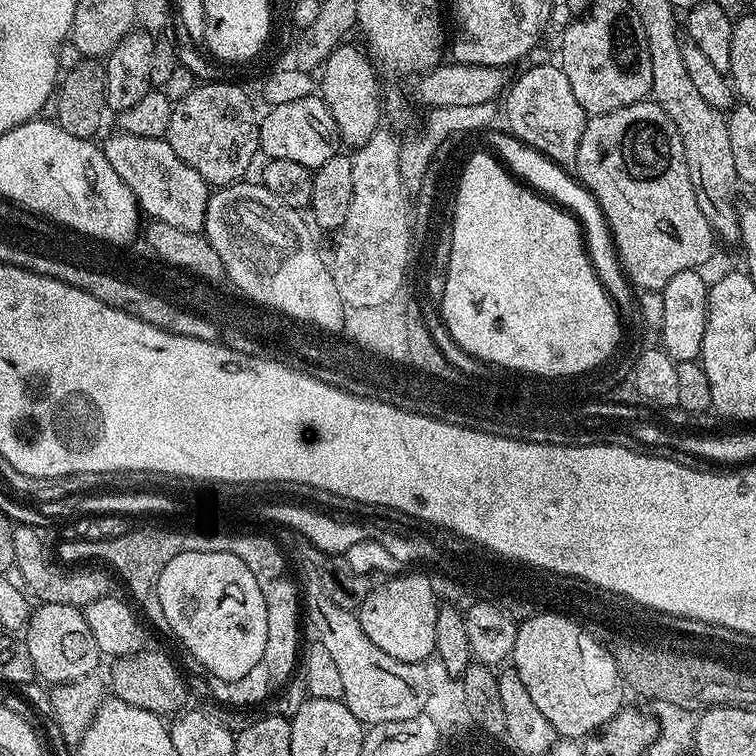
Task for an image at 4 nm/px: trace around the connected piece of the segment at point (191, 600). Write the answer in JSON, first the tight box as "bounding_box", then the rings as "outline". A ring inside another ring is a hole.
{"bounding_box":[156,553,266,680],"outline":[[[180,553],[175,558],[174,568],[177,568],[176,576],[174,573],[172,573],[172,570],[167,570],[162,573],[160,579],[156,583],[160,587],[160,589],[158,590],[158,602],[162,602],[162,614],[164,615],[164,624],[167,625],[167,627],[172,627],[173,630],[176,631],[176,636],[178,639],[180,639],[181,646],[184,647],[185,650],[188,651],[189,654],[192,655],[193,658],[196,659],[197,662],[205,668],[205,670],[207,671],[206,673],[209,677],[217,676],[218,678],[228,680],[245,677],[245,675],[249,673],[249,671],[253,669],[255,665],[259,664],[260,661],[263,661],[264,651],[266,650],[266,605],[264,602],[262,602],[262,590],[258,590],[258,581],[255,580],[254,574],[250,574],[250,570],[246,566],[246,562],[242,562],[242,558],[238,558],[234,554],[230,553]]]}

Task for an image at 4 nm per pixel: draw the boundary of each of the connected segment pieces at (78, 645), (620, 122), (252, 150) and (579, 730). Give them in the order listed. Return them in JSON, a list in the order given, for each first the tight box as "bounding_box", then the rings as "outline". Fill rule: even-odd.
[{"bounding_box":[22,603,102,686],"outline":[[[41,603],[36,607],[31,609],[22,632],[22,641],[29,648],[35,675],[49,680],[52,686],[88,678],[84,676],[90,675],[99,666],[102,653],[98,642],[94,642],[94,634],[90,634],[83,611],[65,604]]]},{"bounding_box":[574,98,714,292],"outline":[[[645,98],[637,104],[591,117],[578,142],[574,176],[588,188],[601,207],[623,272],[637,289],[663,292],[666,282],[670,282],[674,274],[703,269],[703,264],[711,258],[714,241],[712,223],[706,218],[705,205],[688,168],[682,138],[674,122],[670,122],[666,110],[651,99]]]},{"bounding_box":[166,82,260,186],"outline":[[[223,82],[224,84],[197,83],[195,88],[186,94],[186,98],[175,101],[170,114],[170,122],[166,139],[174,148],[179,158],[192,166],[205,179],[210,186],[223,186],[243,181],[252,164],[252,159],[260,152],[260,120],[254,103],[244,93],[241,85],[236,82]]]},{"bounding_box":[510,616,626,737],"outline":[[[556,616],[521,619],[510,664],[518,678],[522,678],[522,686],[526,686],[530,699],[542,710],[546,722],[550,722],[561,737],[591,736],[615,718],[625,703],[626,684],[610,654],[592,644],[580,628],[572,628],[568,620],[556,620]]]}]

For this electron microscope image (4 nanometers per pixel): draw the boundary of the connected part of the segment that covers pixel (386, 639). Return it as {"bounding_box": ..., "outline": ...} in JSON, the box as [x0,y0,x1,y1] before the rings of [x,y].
{"bounding_box":[362,575,436,664],"outline":[[[393,575],[385,584],[377,583],[362,602],[362,630],[375,646],[404,663],[420,664],[436,651],[436,592],[424,576]]]}

